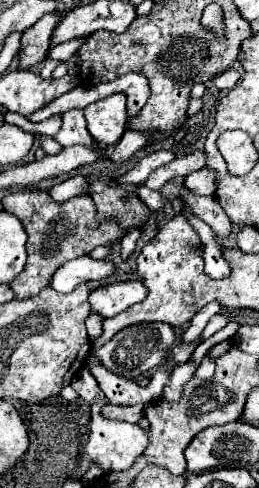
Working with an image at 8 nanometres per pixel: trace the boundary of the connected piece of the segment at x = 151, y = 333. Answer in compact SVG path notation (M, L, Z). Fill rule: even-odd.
M138 323L132 327L126 327L118 331L104 347L92 351L92 355L112 373L126 377L126 379L136 379L148 371L154 371L164 363L164 357L168 357L170 347L174 345L176 335L170 325L164 323Z

